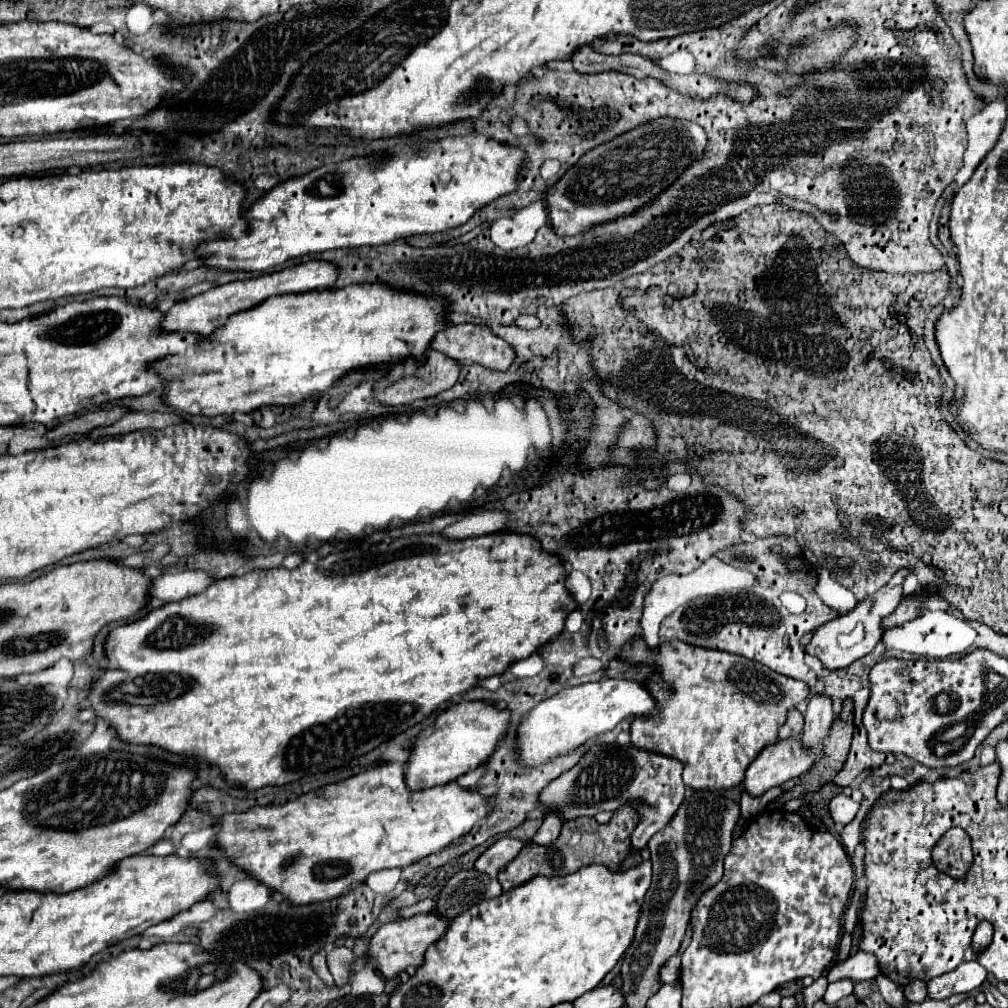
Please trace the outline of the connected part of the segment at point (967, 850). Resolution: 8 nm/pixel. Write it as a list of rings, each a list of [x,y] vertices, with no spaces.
[[[951,828],[933,848],[933,862],[935,866],[953,876],[963,878],[973,864],[971,840],[961,828]]]

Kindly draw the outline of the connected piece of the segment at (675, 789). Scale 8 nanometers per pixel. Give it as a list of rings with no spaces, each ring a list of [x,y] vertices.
[[[593,744],[571,770],[563,772],[541,790],[539,802],[547,806],[551,814],[559,814],[567,822],[579,816],[595,816],[601,810],[617,810],[619,806],[635,804],[639,824],[631,834],[631,844],[641,850],[647,846],[649,838],[671,820],[683,802],[685,784],[681,772],[683,764],[679,760],[635,748],[633,744]]]

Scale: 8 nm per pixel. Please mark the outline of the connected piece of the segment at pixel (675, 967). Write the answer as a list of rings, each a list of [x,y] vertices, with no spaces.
[[[677,954],[675,958],[671,958],[671,962],[667,962],[667,966],[663,966],[663,972],[661,972],[663,984],[675,982],[675,980],[679,978],[679,966],[681,966],[681,958],[679,958],[679,954]]]

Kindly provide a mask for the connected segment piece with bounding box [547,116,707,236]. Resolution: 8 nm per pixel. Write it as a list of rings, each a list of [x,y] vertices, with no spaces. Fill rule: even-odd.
[[[665,116],[595,146],[547,192],[553,232],[557,236],[577,236],[595,226],[635,214],[665,192],[693,162],[701,160],[705,148],[707,134],[697,122]]]

